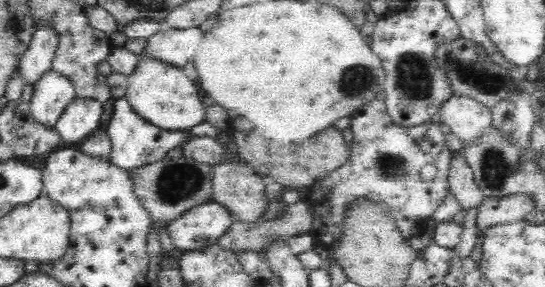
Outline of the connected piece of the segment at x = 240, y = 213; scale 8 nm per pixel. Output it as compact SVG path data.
M224 162L213 166L214 201L231 213L234 222L247 224L265 219L269 208L265 184L248 165Z

